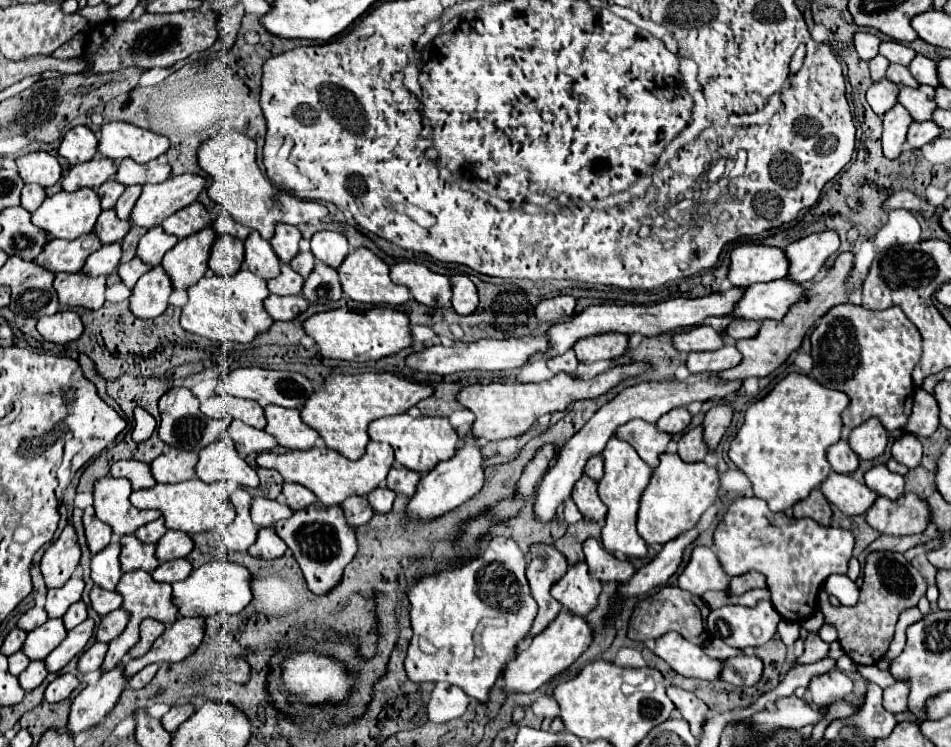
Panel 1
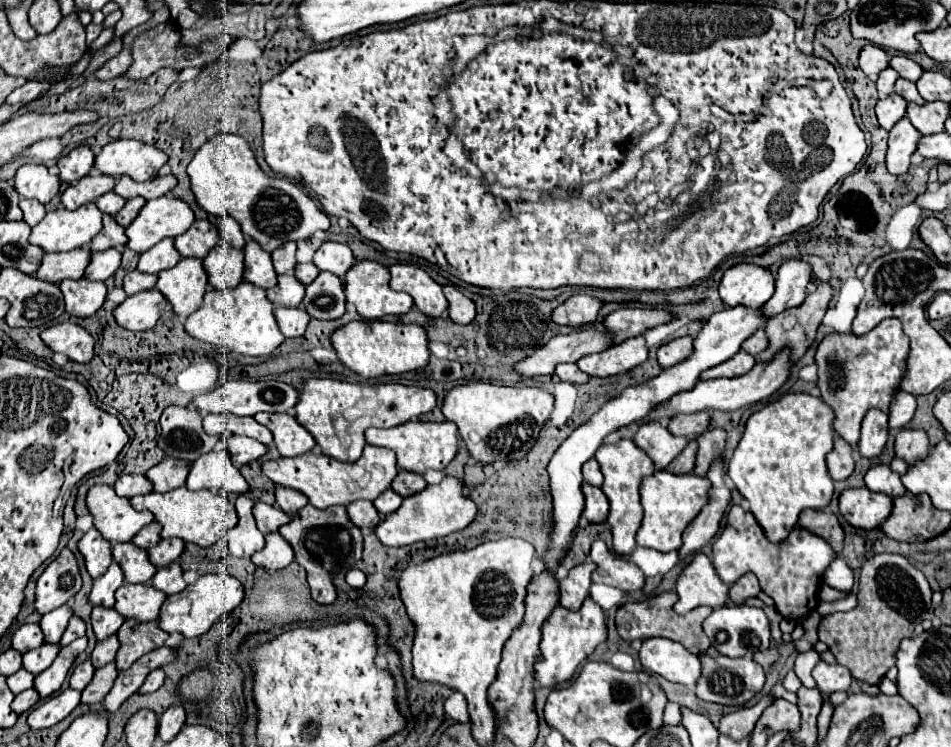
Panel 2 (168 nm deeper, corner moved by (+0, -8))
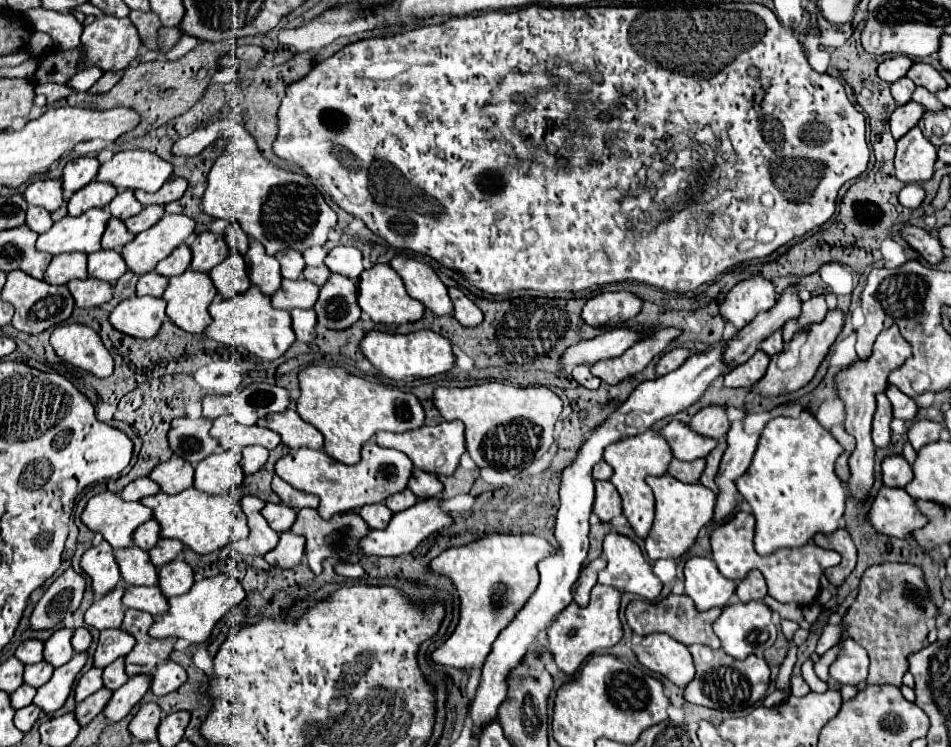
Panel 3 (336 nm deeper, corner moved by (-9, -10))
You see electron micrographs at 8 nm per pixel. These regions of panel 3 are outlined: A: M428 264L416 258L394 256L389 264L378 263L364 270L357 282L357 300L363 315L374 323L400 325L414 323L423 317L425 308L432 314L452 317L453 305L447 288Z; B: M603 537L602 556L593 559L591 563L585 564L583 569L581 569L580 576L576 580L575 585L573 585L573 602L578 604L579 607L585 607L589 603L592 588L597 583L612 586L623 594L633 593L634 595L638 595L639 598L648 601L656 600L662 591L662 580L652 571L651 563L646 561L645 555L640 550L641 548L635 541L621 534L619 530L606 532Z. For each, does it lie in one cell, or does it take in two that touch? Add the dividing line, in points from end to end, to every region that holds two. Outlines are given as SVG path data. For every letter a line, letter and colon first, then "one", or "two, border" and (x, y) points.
A: two, border (389, 263), (401, 279), (405, 291), (425, 307)
B: two, border (602, 556), (606, 559), (606, 564), (597, 574), (597, 582)

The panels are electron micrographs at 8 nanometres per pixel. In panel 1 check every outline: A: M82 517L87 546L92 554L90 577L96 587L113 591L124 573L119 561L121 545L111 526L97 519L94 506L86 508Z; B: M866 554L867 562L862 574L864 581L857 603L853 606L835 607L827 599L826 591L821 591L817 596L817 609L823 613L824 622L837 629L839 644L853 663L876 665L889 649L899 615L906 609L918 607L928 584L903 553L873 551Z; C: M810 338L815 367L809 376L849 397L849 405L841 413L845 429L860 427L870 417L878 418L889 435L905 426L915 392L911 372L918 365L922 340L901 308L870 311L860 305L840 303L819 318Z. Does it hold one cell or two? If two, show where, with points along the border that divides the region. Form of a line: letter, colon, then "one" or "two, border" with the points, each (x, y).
A: two, border (115, 538), (103, 548), (92, 556)
B: one
C: one

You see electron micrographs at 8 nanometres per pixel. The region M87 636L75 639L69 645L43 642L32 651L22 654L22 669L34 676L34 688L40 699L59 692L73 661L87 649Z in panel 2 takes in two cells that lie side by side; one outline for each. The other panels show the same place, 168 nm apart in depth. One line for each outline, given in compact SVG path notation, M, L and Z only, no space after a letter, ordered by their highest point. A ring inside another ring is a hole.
M87 636L75 639L69 645L61 646L57 657L45 671L34 676L34 688L38 691L40 699L50 698L59 692L63 681L66 680L73 661L80 653L87 649Z
M43 642L32 651L22 654L22 669L33 676L40 674L55 661L60 649L60 644Z

